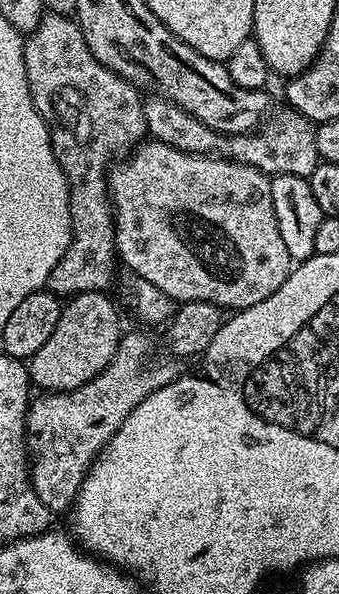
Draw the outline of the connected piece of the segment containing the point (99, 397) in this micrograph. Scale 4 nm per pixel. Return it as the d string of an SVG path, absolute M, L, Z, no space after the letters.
M136 330L133 334L125 333L116 349L115 358L101 374L94 376L94 380L73 390L40 392L37 393L37 398L35 395L29 401L28 415L24 421L24 433L28 448L30 477L33 488L38 492L38 500L42 500L42 504L46 504L48 510L67 511L71 507L81 484L84 483L84 478L88 475L88 469L118 432L118 428L122 428L126 416L130 416L130 412L134 412L134 408L138 408L138 404L142 404L142 400L146 400L150 392L180 377L181 363L175 357L167 357L160 359L158 355L152 355L152 342L142 331Z

